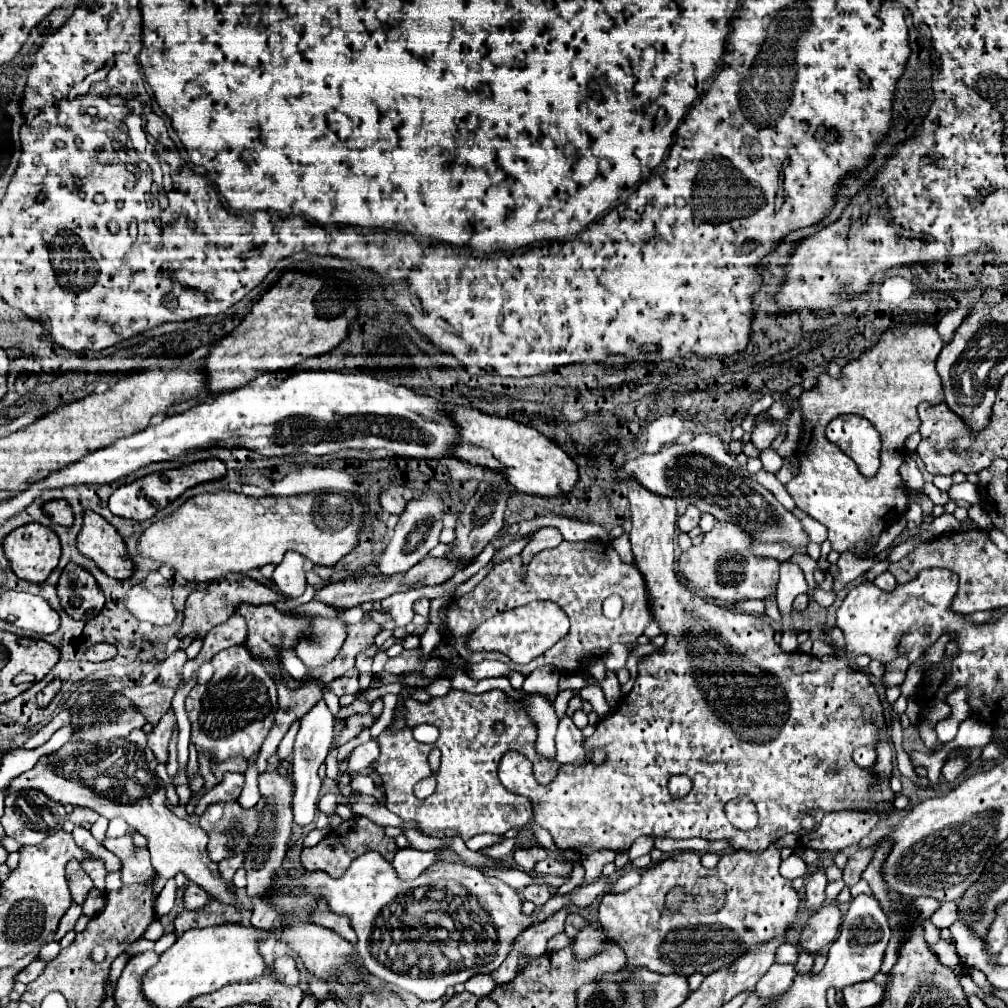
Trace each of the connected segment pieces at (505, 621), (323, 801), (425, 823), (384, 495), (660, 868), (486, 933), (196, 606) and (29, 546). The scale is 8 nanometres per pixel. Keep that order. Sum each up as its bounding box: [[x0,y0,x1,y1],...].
[[468,600,568,664],[318,795,338,815],[374,690,558,842],[380,486,416,514],[600,846,800,976],[272,852,538,1000],[176,574,286,640],[4,524,60,584]]

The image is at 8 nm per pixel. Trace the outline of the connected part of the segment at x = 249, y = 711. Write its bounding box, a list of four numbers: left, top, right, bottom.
[184,646,278,764]

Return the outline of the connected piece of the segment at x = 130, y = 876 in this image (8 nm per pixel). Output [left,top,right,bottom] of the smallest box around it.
[103,835,154,884]

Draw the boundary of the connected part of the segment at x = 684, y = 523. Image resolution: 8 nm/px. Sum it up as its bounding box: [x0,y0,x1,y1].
[678,506,700,532]

